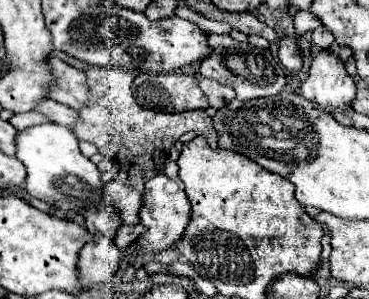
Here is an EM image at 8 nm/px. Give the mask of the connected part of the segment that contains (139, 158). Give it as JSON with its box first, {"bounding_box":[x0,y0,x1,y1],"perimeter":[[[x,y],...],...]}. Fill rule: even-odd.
{"bounding_box":[74,67,218,225],"perimeter":[[[90,67],[86,69],[86,75],[90,83],[90,107],[86,107],[86,111],[80,111],[82,123],[74,127],[74,133],[78,133],[80,141],[94,143],[104,157],[120,165],[118,177],[112,183],[108,183],[104,193],[108,193],[110,205],[114,205],[114,209],[120,211],[122,223],[138,225],[144,201],[144,183],[148,177],[164,173],[164,151],[172,149],[172,145],[186,131],[204,133],[208,143],[216,143],[218,137],[212,127],[212,119],[202,109],[184,113],[154,113],[140,107],[130,93],[132,75],[128,73],[128,69]]]}

